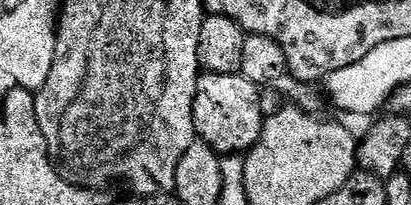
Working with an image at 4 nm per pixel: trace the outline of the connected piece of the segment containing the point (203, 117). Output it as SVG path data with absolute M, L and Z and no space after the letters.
M205 72L198 75L195 86L195 102L193 103L193 125L197 127L197 135L204 144L210 144L219 154L245 154L255 147L261 137L265 125L266 109L261 109L262 89L251 83L246 76L231 74L215 74Z

